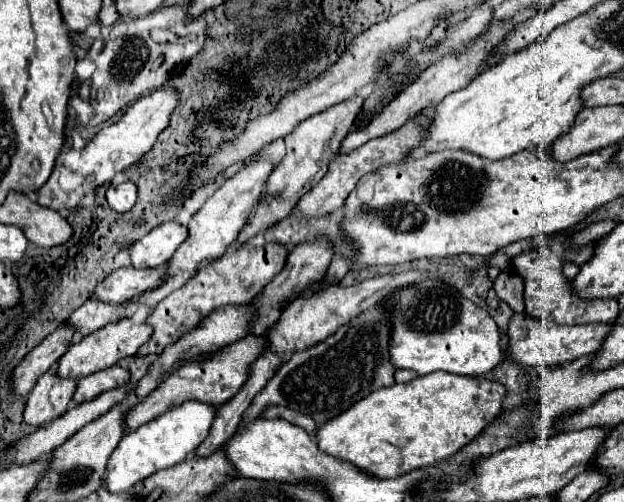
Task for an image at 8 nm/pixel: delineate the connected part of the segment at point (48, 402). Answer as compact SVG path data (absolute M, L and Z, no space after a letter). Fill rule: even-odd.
M46 372L38 378L36 386L28 394L24 408L24 422L30 426L44 426L50 420L62 416L68 410L76 382L58 378L54 372Z

